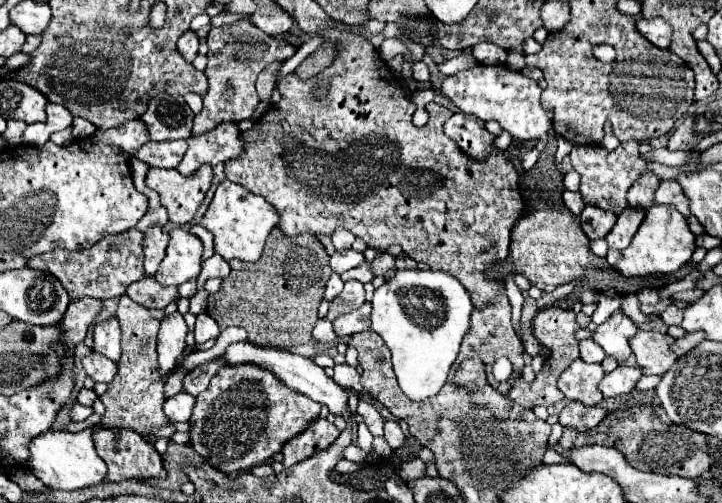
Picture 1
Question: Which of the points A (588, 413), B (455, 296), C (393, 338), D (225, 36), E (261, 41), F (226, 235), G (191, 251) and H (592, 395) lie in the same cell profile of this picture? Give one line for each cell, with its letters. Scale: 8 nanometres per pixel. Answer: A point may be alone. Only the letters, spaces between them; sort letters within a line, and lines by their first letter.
A
B C
D E
F
G
H

